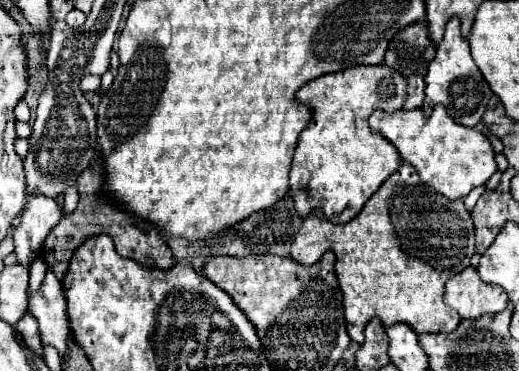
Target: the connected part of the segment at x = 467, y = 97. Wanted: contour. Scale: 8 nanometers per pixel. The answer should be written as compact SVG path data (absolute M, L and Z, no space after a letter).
M453 17L447 23L445 29L445 37L443 41L437 45L437 55L435 59L429 63L427 75L425 75L425 101L423 101L423 111L429 117L433 107L437 103L441 103L447 113L459 123L459 125L469 125L475 127L481 123L483 113L485 113L485 105L489 103L489 97L493 95L487 81L483 79L481 71L477 69L471 51L469 51L469 43L465 37L461 37L461 21L459 17Z

